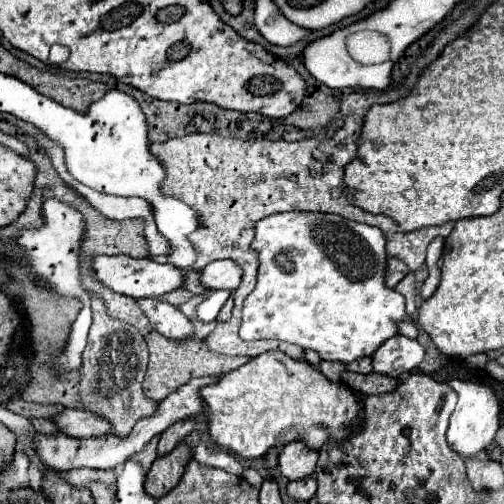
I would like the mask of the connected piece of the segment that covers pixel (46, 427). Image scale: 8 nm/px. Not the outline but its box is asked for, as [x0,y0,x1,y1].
[31,418,59,436]

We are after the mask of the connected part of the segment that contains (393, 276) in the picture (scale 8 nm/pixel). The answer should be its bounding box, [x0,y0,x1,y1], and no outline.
[387,258,409,286]

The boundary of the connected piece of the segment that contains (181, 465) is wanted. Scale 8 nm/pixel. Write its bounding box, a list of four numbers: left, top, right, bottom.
[145,442,193,498]

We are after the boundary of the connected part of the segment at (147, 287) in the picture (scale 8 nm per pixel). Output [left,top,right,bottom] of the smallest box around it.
[93,256,185,298]

